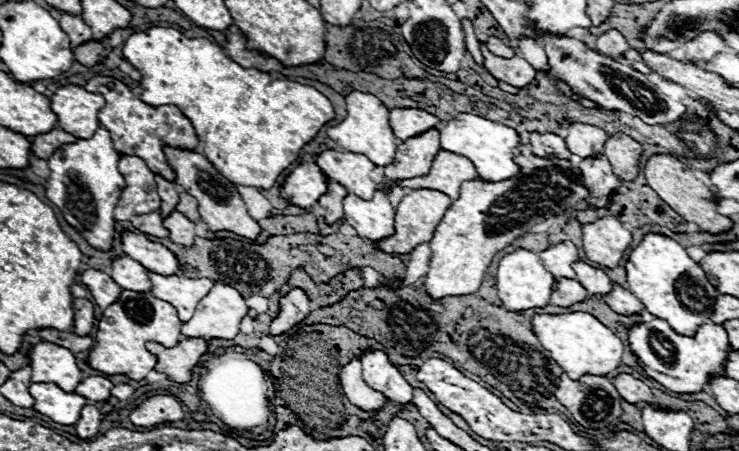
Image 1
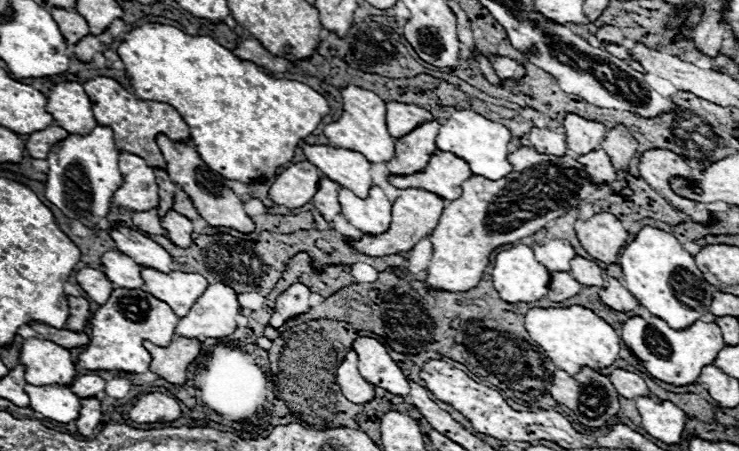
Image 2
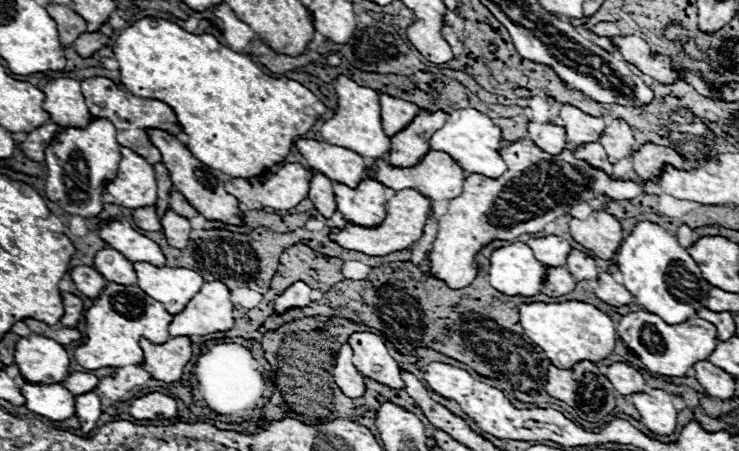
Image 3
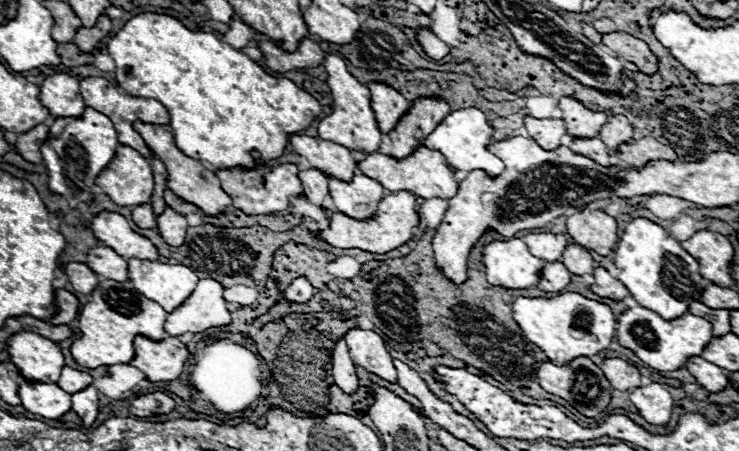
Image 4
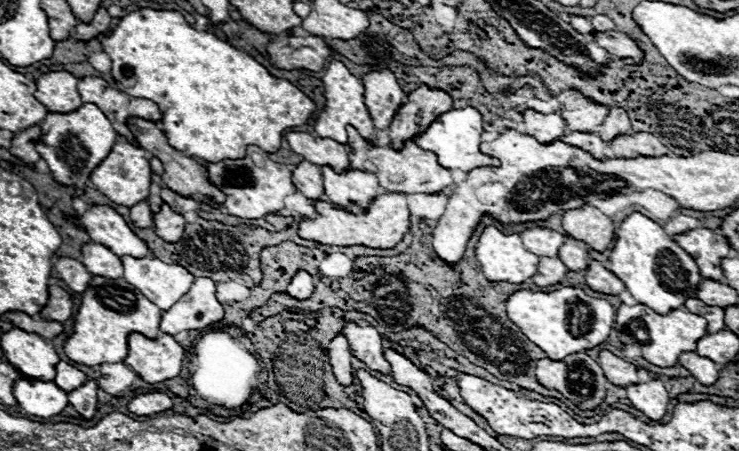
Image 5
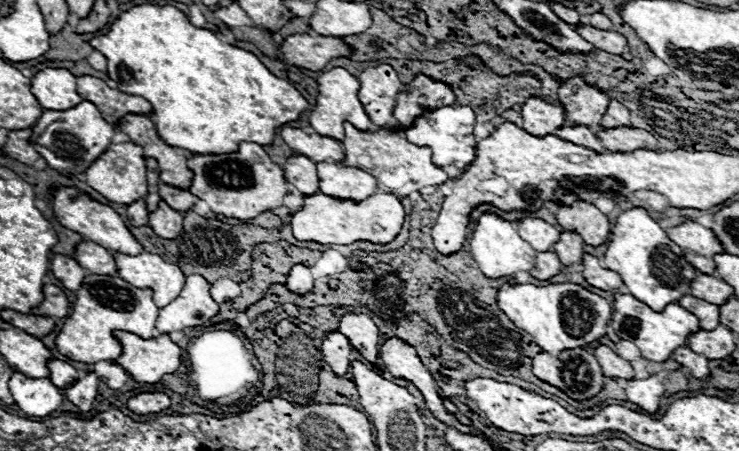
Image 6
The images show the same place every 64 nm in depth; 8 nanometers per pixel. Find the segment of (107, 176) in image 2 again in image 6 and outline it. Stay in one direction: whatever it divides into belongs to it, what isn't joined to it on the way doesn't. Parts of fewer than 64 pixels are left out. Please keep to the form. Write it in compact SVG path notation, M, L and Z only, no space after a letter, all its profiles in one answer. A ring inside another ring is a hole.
M82 100L76 108L44 110L40 120L32 126L30 144L40 144L56 154L56 158L46 158L50 168L84 172L112 144L114 134L116 128L102 118L98 108L92 102Z

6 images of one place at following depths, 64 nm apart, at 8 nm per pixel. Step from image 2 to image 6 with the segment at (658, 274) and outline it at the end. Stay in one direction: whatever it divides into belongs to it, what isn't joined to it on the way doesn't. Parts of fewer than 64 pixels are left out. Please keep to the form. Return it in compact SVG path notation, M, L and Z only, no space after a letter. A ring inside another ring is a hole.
M632 208L618 214L606 242L604 262L606 268L620 274L622 282L634 298L642 300L656 312L662 312L666 304L674 304L684 294L690 294L690 282L694 276L698 276L698 270L682 256L678 244L666 236L660 224L650 218L644 208Z

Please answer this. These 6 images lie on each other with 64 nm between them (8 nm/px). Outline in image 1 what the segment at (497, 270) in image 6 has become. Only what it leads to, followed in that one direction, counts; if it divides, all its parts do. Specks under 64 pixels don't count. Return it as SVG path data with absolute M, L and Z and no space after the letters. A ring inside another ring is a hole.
M518 248L500 258L496 272L496 288L500 300L506 304L508 310L528 310L536 306L546 306L550 302L550 294L556 288L556 278L542 266L534 252Z

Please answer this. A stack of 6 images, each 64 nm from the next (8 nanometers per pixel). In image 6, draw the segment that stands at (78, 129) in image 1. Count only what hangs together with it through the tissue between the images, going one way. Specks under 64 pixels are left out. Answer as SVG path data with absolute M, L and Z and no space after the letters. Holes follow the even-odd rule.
M44 68L32 76L32 94L42 104L44 110L68 110L82 102L80 94L76 92L76 76L66 68Z

